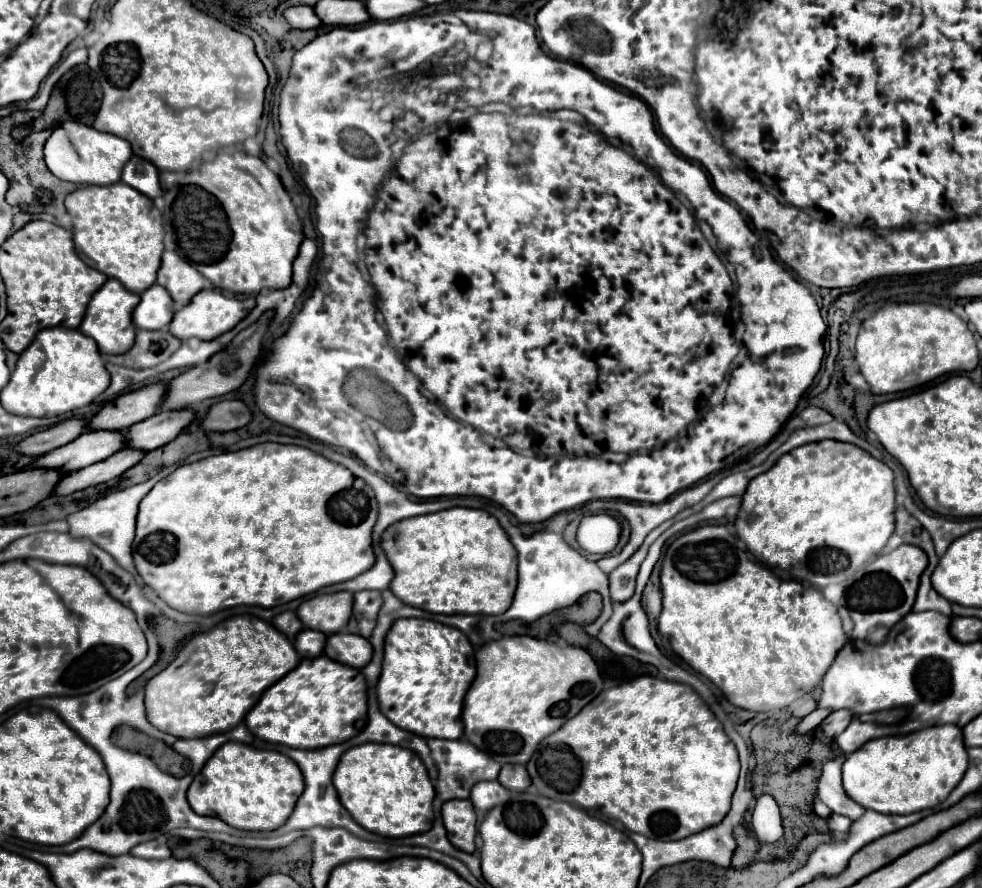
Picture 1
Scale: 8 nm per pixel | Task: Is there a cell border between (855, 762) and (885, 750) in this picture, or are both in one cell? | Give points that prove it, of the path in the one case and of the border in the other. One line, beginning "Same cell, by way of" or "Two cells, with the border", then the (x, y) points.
Same cell, by way of (875, 764)

